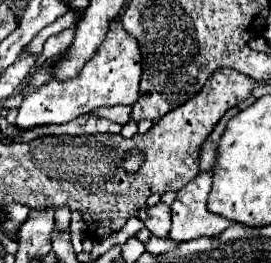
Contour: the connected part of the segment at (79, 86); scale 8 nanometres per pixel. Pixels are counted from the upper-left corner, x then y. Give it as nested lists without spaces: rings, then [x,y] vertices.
[[[113,19],[109,31],[95,51],[95,57],[83,65],[83,69],[73,77],[73,81],[59,81],[51,75],[49,83],[37,91],[23,93],[23,103],[17,115],[17,127],[37,127],[39,123],[69,123],[79,115],[85,115],[97,107],[105,105],[133,105],[139,99],[139,79],[141,79],[141,49],[135,37],[131,37],[119,19]]]

